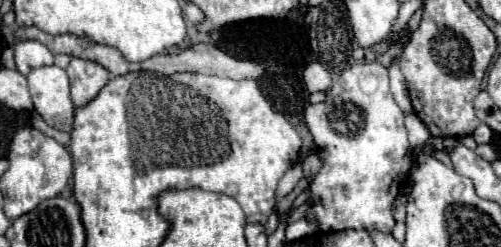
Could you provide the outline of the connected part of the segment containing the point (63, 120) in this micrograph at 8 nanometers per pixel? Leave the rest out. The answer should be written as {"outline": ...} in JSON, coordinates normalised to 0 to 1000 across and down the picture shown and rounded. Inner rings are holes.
{"outline":[[[110,263],[62,279],[54,304],[58,377],[66,393],[70,449],[114,530],[142,530],[150,425],[138,393],[138,320],[130,279]]]}

